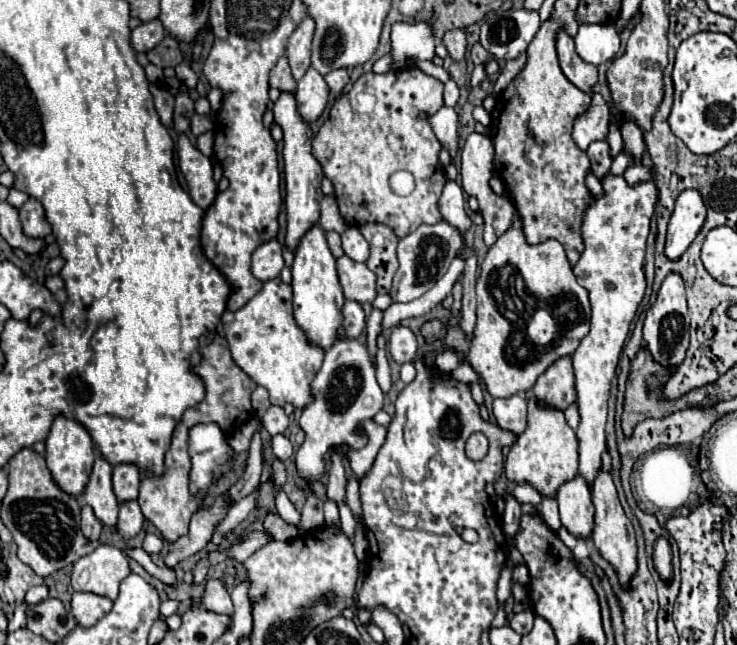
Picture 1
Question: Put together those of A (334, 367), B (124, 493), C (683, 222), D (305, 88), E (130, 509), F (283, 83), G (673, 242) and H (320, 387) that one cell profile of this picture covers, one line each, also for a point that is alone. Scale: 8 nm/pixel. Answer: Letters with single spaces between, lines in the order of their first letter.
A H
B
C G
D
E
F

